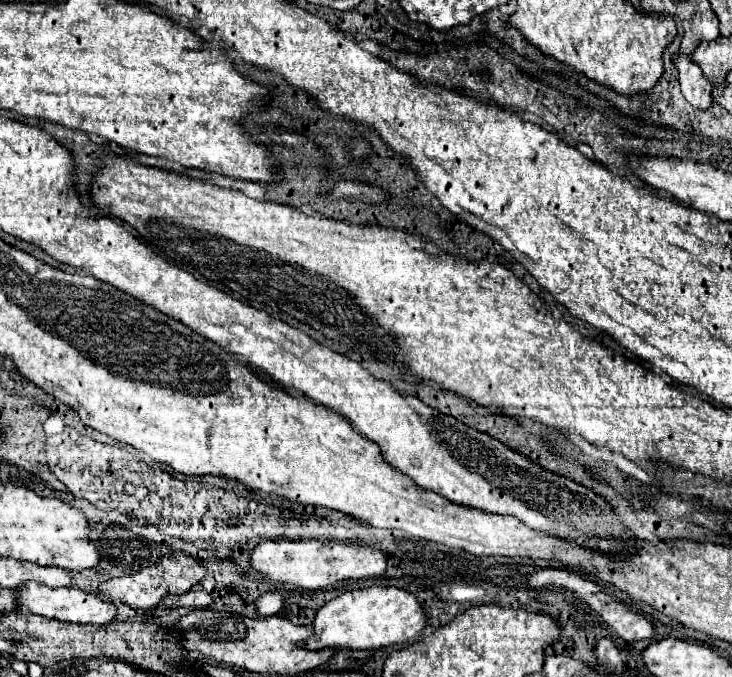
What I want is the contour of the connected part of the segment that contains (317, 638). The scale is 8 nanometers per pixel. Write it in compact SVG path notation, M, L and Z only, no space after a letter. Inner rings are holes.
M371 586L353 592L345 592L323 608L319 608L313 620L313 636L299 642L301 648L309 650L373 650L391 644L401 644L411 640L425 626L425 612L413 594L399 588Z

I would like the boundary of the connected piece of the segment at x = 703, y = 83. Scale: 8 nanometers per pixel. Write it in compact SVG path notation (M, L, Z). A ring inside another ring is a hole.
M677 56L675 66L685 100L699 110L707 110L711 106L711 82L703 76L701 68L689 56Z

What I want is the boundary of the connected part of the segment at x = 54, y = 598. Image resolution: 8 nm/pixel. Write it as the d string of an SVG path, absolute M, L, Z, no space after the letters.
M35 582L23 584L15 590L17 594L17 604L19 610L29 610L33 614L45 616L45 618L53 618L53 620L63 620L63 622L75 622L75 624L107 624L109 620L115 618L117 608L111 602L103 602L101 598L87 594L83 590L77 588L49 588L49 586L41 586Z

